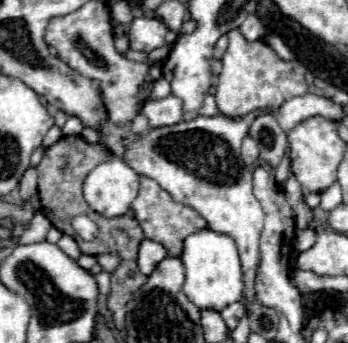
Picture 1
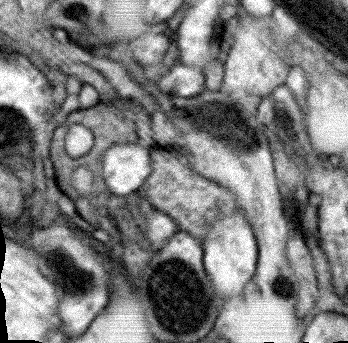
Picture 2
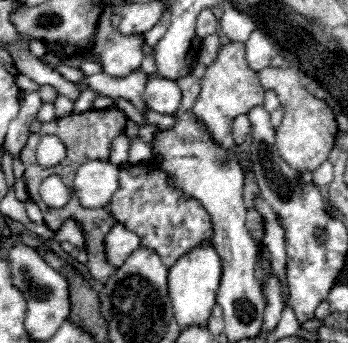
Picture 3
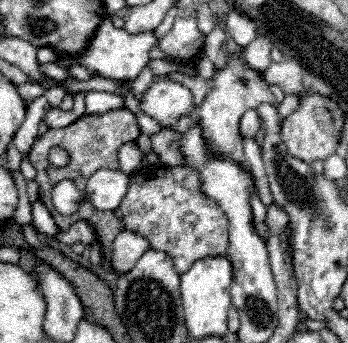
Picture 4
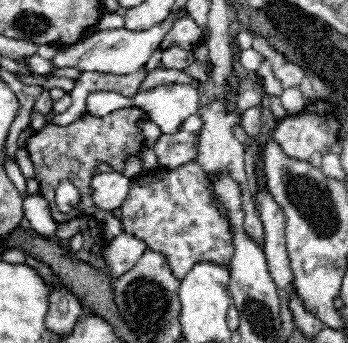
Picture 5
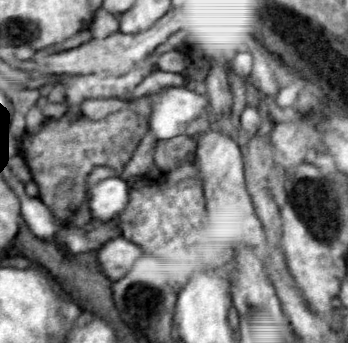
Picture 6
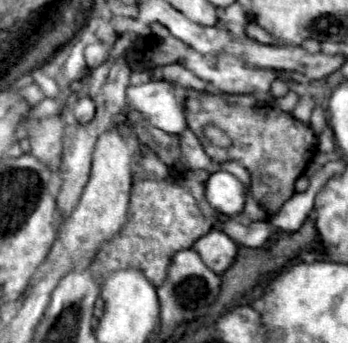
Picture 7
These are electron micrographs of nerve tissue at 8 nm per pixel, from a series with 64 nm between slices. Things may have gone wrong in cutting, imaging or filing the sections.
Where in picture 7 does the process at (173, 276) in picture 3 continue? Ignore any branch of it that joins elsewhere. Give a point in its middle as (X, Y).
(131, 311)

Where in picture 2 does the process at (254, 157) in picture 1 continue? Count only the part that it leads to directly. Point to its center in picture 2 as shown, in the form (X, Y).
(266, 111)

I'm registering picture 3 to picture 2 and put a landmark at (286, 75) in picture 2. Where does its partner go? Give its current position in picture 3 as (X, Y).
(261, 97)

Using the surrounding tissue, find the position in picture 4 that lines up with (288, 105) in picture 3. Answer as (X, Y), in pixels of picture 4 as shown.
(295, 102)

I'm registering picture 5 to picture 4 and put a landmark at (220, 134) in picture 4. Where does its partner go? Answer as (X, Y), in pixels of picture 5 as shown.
(220, 134)

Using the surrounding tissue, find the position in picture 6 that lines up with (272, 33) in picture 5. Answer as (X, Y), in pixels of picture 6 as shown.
(267, 35)

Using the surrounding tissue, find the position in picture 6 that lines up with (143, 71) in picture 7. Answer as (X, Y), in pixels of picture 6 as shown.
(193, 79)

